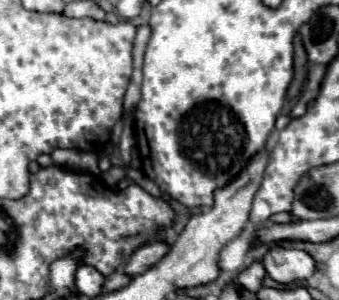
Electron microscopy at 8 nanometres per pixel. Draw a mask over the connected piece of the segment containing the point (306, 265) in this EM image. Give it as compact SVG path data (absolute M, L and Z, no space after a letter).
M282 246L270 248L262 258L262 264L268 276L280 284L306 280L316 272L314 258L308 252L296 248L282 248Z

